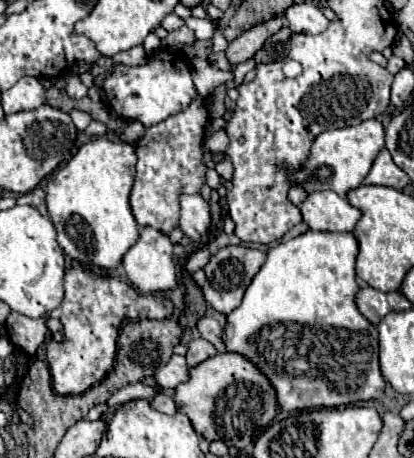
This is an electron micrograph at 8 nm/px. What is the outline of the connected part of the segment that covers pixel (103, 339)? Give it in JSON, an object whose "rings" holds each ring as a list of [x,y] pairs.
{"rings":[[[74,266],[64,276],[64,300],[50,314],[62,322],[62,330],[46,344],[46,360],[52,374],[52,386],[58,394],[80,394],[98,384],[114,364],[116,340],[124,320],[164,320],[172,316],[170,304],[148,310],[148,296],[132,290],[128,282],[112,276],[94,276],[80,266]]]}

